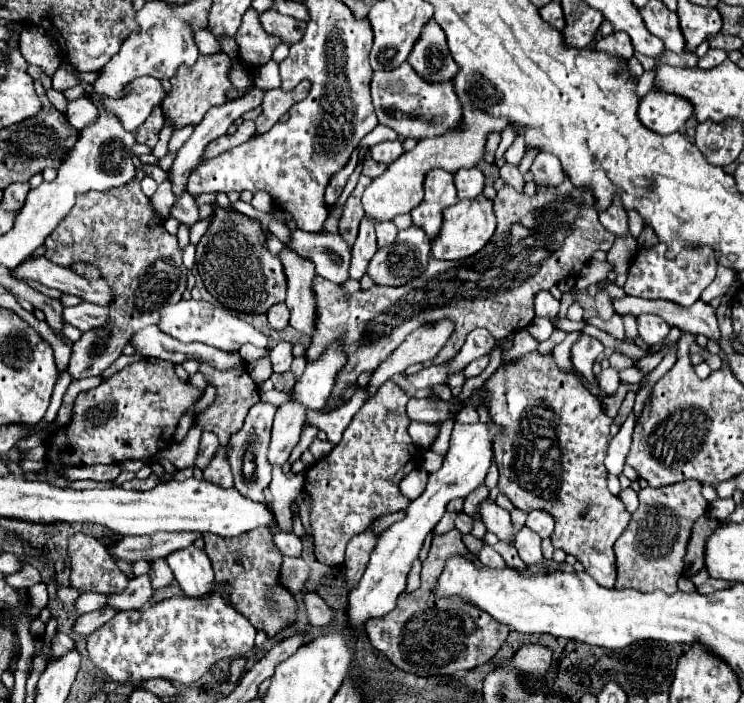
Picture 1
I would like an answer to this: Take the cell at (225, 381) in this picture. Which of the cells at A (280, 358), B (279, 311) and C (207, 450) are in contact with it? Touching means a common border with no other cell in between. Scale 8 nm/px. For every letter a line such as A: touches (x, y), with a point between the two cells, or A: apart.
A: apart
B: apart
C: touches (215, 433)

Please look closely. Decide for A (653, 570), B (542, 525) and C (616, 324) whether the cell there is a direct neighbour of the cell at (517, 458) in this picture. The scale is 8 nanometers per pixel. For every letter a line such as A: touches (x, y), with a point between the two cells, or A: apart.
A: touches (614, 550)
B: touches (550, 514)
C: apart

